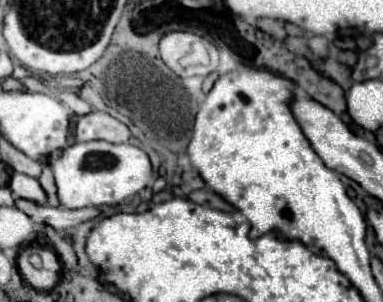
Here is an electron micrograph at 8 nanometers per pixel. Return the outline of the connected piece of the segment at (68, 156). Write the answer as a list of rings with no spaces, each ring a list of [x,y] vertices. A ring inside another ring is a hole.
[[[107,140],[75,142],[65,148],[51,166],[63,208],[115,206],[137,196],[153,178],[153,166],[145,150],[131,144],[111,144]]]

